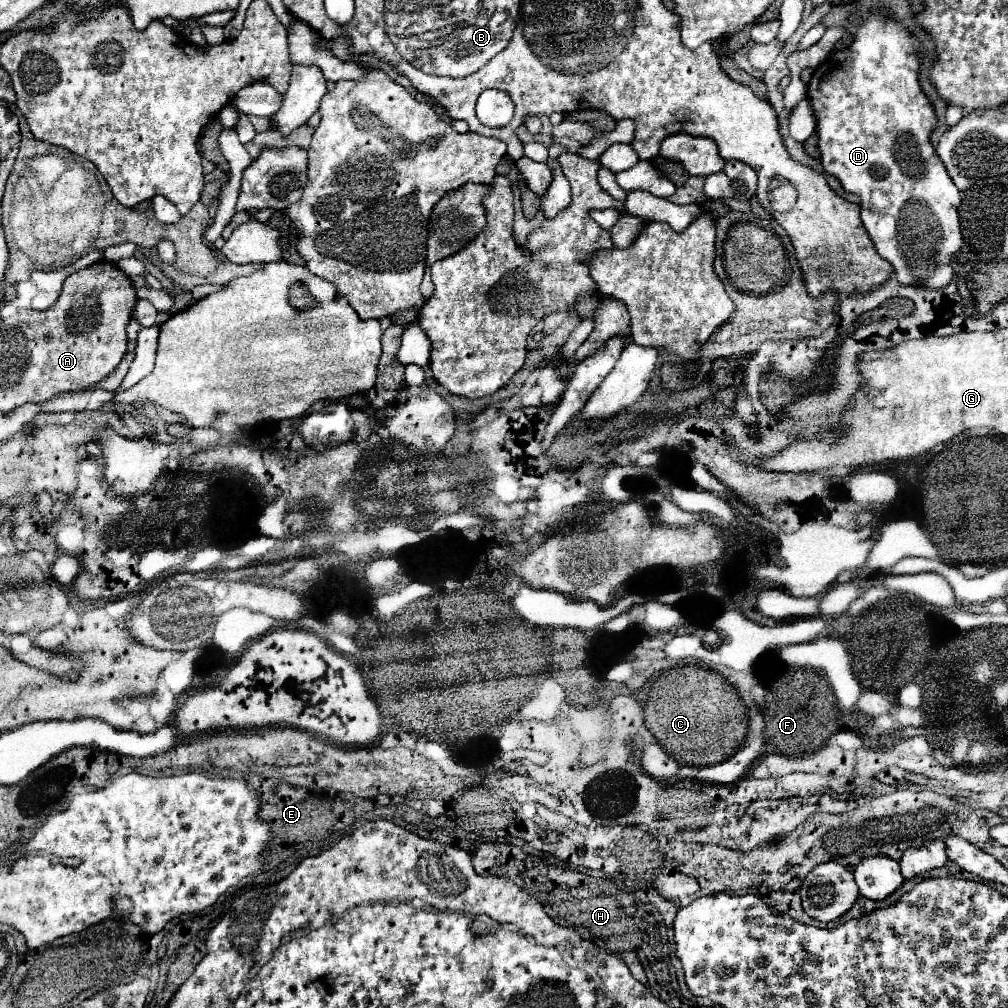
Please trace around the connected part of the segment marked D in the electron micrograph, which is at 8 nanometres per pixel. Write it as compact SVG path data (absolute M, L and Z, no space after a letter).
M875 10L859 26L853 44L849 44L841 52L833 52L817 68L807 86L807 98L811 100L817 120L815 130L819 134L821 162L829 174L841 180L847 192L853 192L861 198L861 220L879 256L891 262L899 284L939 290L953 280L953 262L963 246L957 210L961 204L961 192L953 184L951 176L947 174L943 162L929 142L929 134L937 126L937 118L931 102L919 86L917 70L921 66L921 58L915 54L915 46L917 40L907 30L903 30L899 22L887 18L885 12Z

